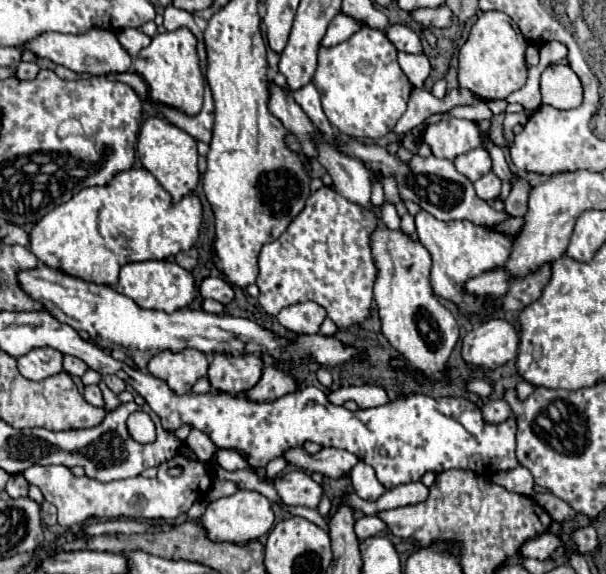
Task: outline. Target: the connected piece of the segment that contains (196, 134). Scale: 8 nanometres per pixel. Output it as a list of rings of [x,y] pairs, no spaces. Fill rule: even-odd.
[[[209,88],[204,89],[203,108],[197,116],[185,116],[185,112],[177,112],[177,108],[165,108],[165,104],[153,104],[171,124],[179,126],[187,134],[191,134],[195,140],[207,142],[211,140],[211,130],[213,130],[213,96]]]

